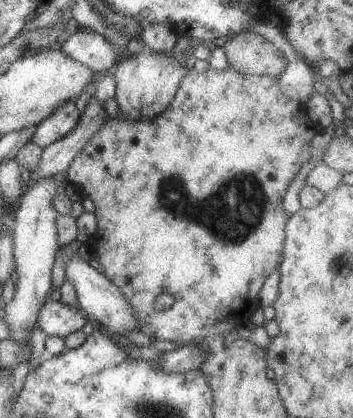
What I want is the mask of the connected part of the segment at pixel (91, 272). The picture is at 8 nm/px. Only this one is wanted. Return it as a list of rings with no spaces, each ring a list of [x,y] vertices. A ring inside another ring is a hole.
[[[78,251],[67,262],[66,279],[73,283],[76,289],[78,307],[82,309],[86,317],[95,319],[97,325],[109,334],[124,335],[138,327],[138,319],[134,309],[126,300],[122,289],[104,274],[94,269],[87,260],[84,260]]]

